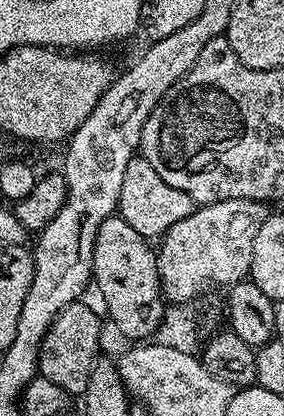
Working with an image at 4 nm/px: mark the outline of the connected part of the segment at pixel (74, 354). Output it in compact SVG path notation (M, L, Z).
M83 300L70 303L50 323L50 329L40 344L39 376L58 383L69 395L83 395L90 379L90 367L94 367L100 349L100 317L84 305Z

